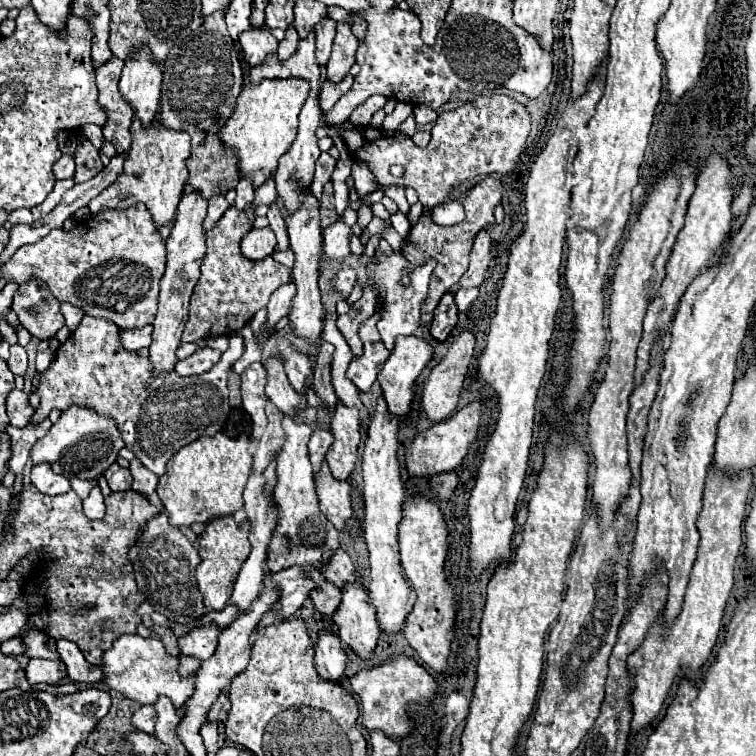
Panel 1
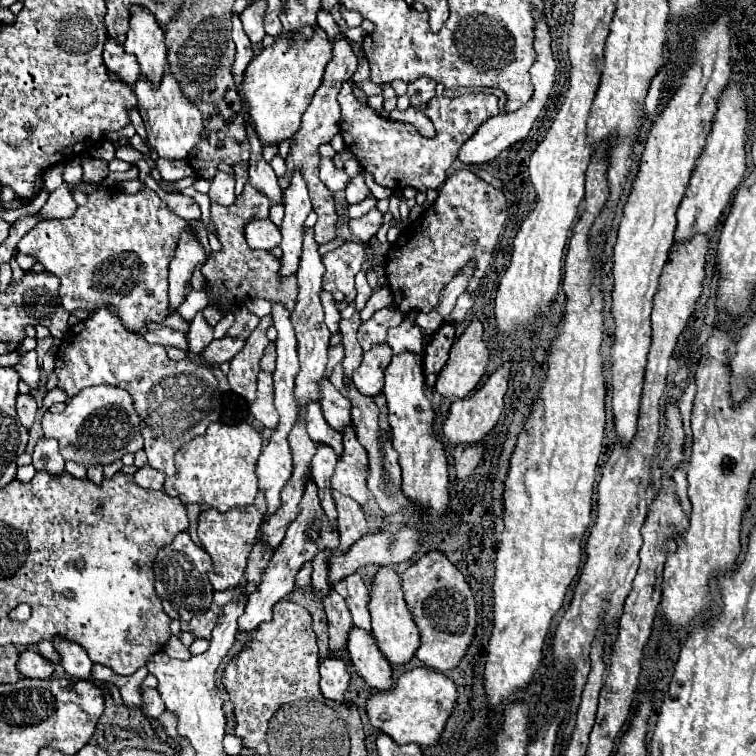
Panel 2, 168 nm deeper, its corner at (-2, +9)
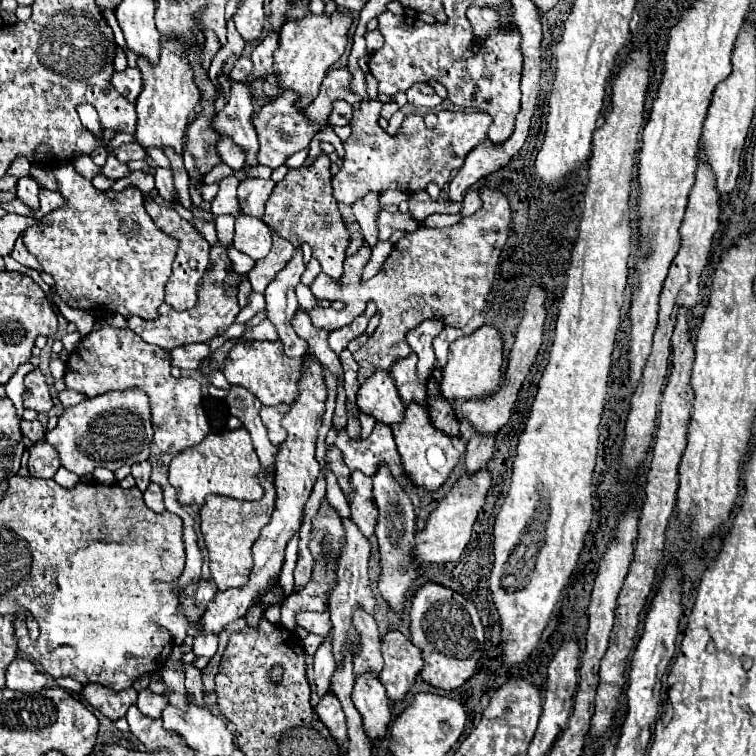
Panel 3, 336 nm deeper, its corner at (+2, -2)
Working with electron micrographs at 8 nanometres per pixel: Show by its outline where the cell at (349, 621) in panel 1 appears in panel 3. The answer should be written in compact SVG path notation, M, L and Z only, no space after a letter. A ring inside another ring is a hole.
M365 673L363 677L355 679L355 687L353 687L353 703L357 707L357 711L363 717L363 729L365 735L371 743L381 741L387 735L387 725L391 723L391 707L389 707L389 699L385 693L385 687L381 685L381 681L369 673Z

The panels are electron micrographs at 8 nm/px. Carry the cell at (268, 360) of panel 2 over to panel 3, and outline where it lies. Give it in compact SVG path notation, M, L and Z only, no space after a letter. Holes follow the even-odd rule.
M253 340L247 343L239 343L231 349L223 373L233 385L245 387L249 393L257 395L263 405L277 405L287 403L291 405L299 397L297 383L303 373L305 359L291 359L283 355L283 343L281 341Z

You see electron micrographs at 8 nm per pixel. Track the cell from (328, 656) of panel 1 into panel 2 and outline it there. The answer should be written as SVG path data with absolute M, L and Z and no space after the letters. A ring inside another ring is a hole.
M331 656L321 660L321 692L329 700L345 700L345 692L349 688L349 670L343 658Z

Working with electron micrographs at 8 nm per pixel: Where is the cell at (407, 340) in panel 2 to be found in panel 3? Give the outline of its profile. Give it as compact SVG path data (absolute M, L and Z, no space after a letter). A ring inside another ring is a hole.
M411 353L405 359L399 359L393 365L393 379L395 379L395 387L397 387L405 405L419 403L419 405L425 407L425 403L427 403L425 385L417 379L415 365L417 365L417 355L415 353Z

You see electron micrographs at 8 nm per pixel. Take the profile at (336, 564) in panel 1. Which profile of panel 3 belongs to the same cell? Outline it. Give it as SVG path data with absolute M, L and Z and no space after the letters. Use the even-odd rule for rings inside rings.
M363 609L355 611L353 623L355 623L355 629L361 631L361 649L353 661L355 677L359 677L363 673L373 673L375 677L379 677L379 671L383 669L383 657L379 651L381 639L379 639L377 623L375 623L373 615L367 615Z

